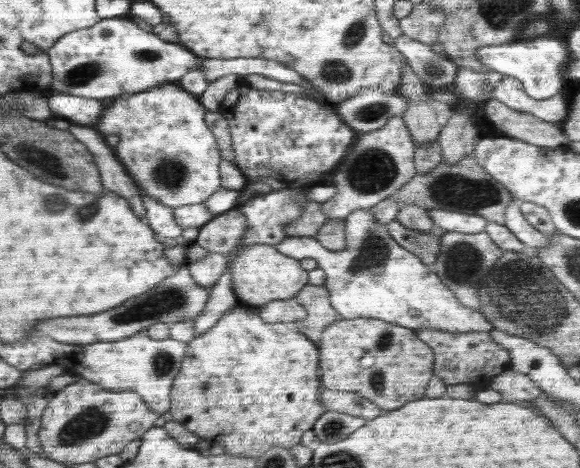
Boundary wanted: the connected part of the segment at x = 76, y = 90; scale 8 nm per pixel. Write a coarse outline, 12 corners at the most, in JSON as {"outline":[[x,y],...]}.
{"outline":[[126,16],[49,48],[40,97],[112,100],[177,82],[260,74],[314,88],[266,58],[206,58]]}

